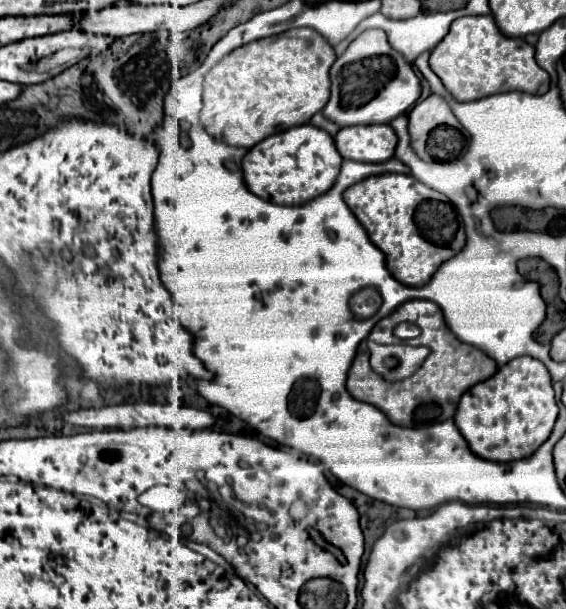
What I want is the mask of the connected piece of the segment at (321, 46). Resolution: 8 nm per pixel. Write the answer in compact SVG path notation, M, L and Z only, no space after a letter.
M309 27L289 29L287 33L259 39L245 47L239 47L231 51L227 57L223 57L205 75L201 123L207 129L207 133L213 135L215 139L245 149L251 149L253 145L257 145L257 141L263 141L265 137L273 135L277 127L289 129L293 125L309 123L309 119L317 111L321 111L329 99L329 87L331 87L329 69L333 61L335 61L333 47L315 29Z

